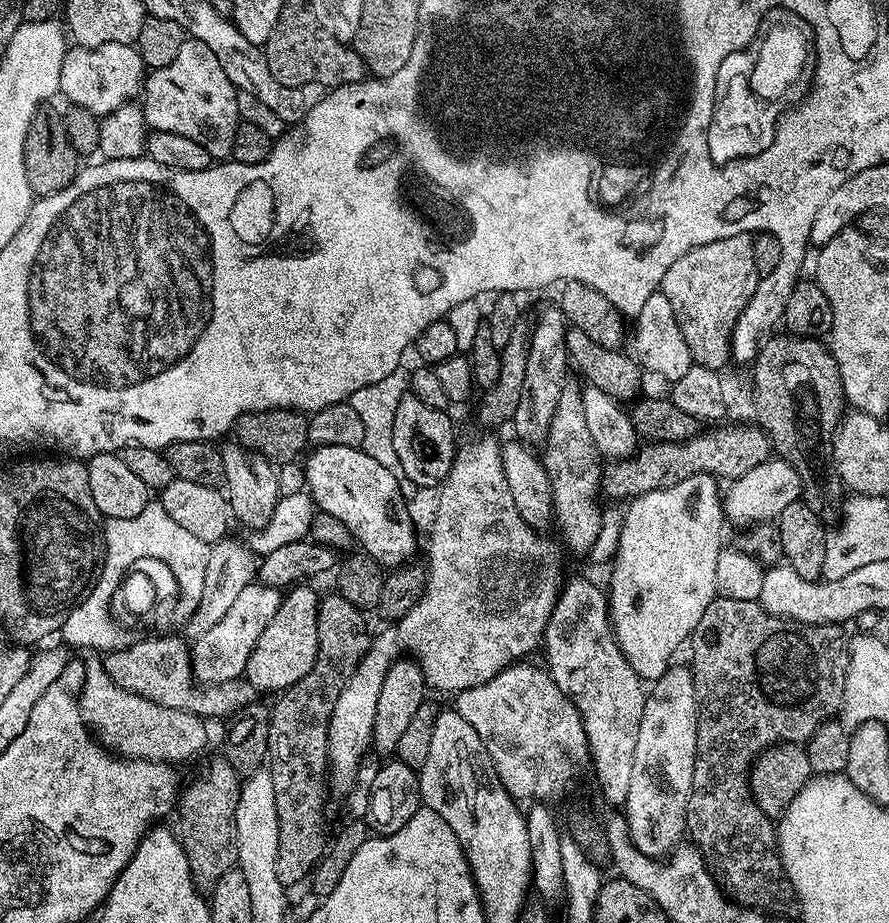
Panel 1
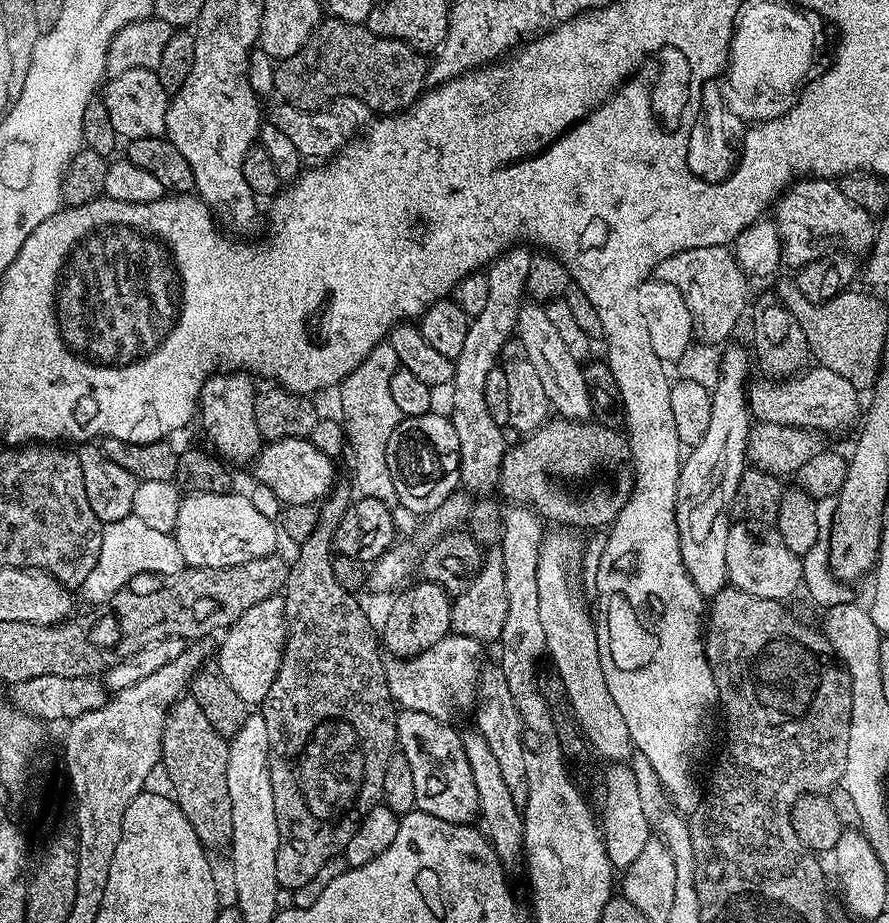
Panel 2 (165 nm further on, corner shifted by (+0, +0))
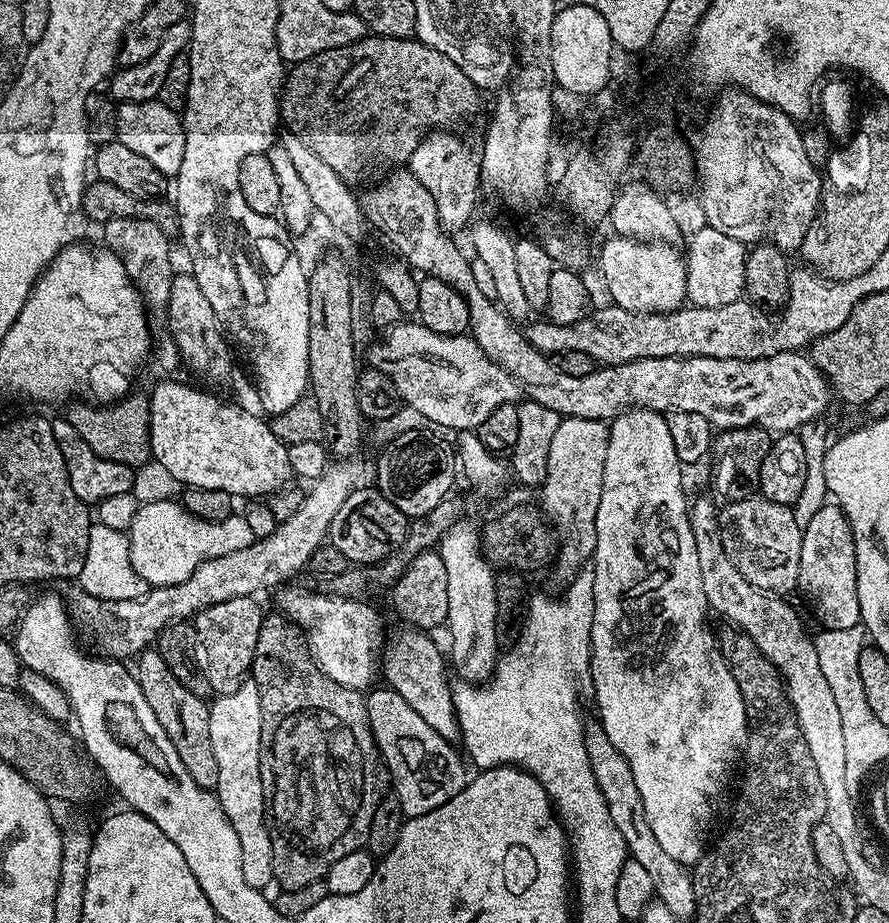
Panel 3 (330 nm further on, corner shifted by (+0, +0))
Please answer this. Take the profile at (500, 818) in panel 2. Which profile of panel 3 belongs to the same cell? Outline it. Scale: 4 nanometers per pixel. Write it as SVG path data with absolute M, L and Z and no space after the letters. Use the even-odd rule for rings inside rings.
M404 628L402 630L404 631L395 638L385 658L383 655L380 664L382 678L383 676L385 678L383 681L387 684L387 687L400 694L421 715L425 722L438 731L440 737L446 738L451 744L455 743L460 737L460 725L457 722L457 712L453 702L452 682L451 679L448 680L447 678L448 662L445 653L443 656L437 644L429 637L431 636L429 633L413 628Z

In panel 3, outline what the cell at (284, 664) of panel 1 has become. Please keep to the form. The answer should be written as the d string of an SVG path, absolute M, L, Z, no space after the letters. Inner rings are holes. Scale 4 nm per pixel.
M235 596L211 604L194 617L194 663L206 678L206 682L210 682L216 696L234 694L234 690L238 690L238 686L242 686L242 682L249 675L254 658L254 646L258 646L258 630L265 617L265 613L260 612L256 602L250 596Z

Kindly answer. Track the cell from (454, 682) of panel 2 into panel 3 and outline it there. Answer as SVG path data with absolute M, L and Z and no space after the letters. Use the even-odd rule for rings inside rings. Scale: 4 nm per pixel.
M284 586L279 589L276 604L281 613L302 633L303 643L308 654L316 665L338 686L346 686L357 690L368 690L373 687L372 679L378 676L378 654L380 648L380 616L368 604L363 604L363 599L353 598L347 594L336 596L323 592L303 592L300 588Z

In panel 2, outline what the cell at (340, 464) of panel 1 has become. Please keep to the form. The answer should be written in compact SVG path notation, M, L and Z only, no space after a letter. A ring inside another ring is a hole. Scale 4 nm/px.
M282 438L281 440L273 440L265 443L261 447L260 453L254 461L254 469L256 468L256 477L254 477L254 480L255 483L265 484L270 490L274 490L274 494L278 494L281 505L316 504L323 500L334 487L332 475L335 474L336 468L332 464L335 464L333 457L322 454L322 450L318 450L312 444L311 439Z

